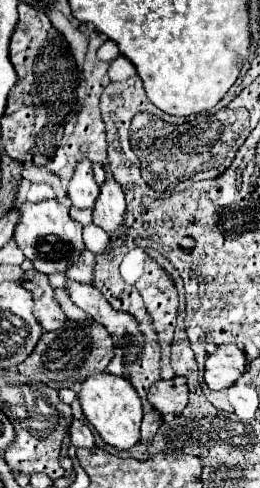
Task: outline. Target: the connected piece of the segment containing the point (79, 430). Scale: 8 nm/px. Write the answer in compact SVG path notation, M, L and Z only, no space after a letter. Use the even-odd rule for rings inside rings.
M73 421L71 423L69 437L71 437L71 445L77 447L77 449L89 449L89 451L97 449L95 437L93 437L91 429L85 423L81 423L81 421Z

